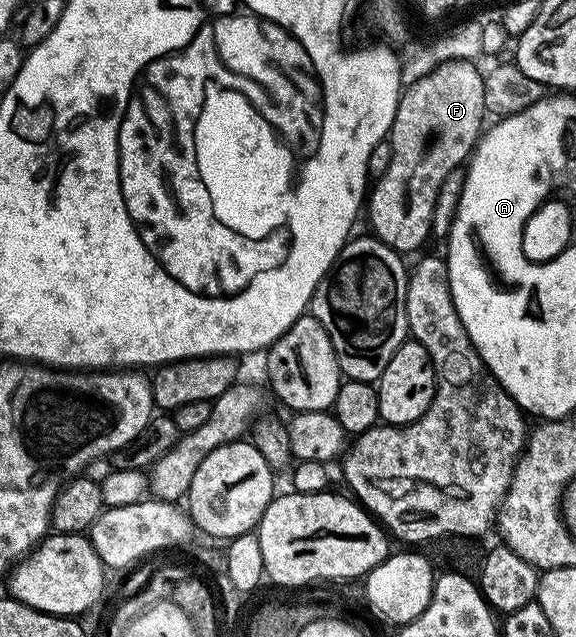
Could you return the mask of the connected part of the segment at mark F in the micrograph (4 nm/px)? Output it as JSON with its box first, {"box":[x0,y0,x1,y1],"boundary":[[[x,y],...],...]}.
{"box":[364,60,487,250],"boundary":[[[464,60],[440,64],[428,72],[428,76],[420,76],[416,84],[405,87],[398,99],[396,116],[388,135],[392,160],[388,164],[388,172],[384,172],[384,176],[373,183],[364,206],[365,213],[370,213],[373,237],[392,250],[418,250],[425,244],[426,238],[431,237],[432,208],[436,208],[440,184],[444,184],[444,176],[448,176],[448,172],[459,169],[469,159],[483,133],[482,118],[487,117],[484,104],[485,80],[483,71],[478,71],[474,65],[473,61]]]}

